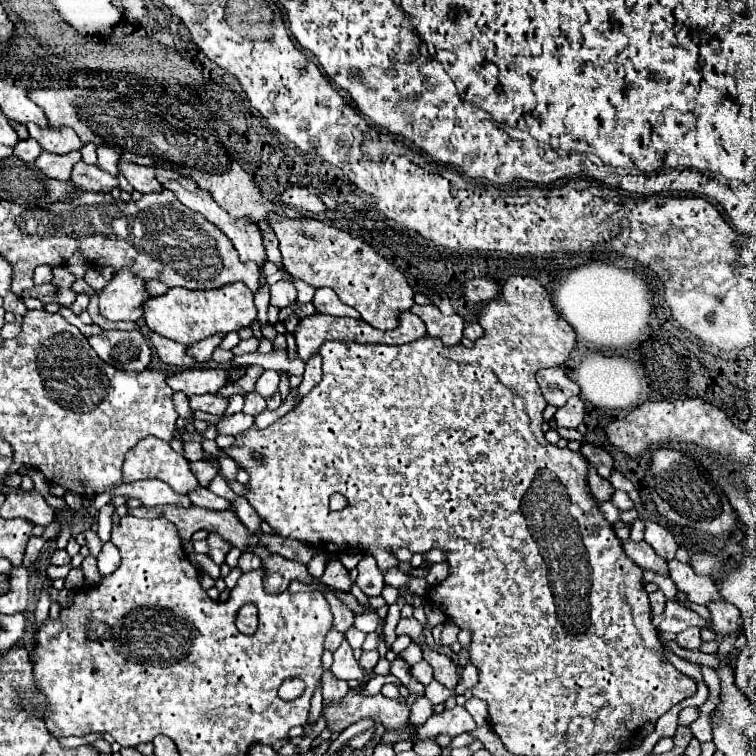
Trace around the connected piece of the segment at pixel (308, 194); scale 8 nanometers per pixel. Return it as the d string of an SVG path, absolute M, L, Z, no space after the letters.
M293 187L293 189L287 189L283 195L277 197L283 205L289 205L289 207L295 207L299 211L305 211L305 213L323 213L327 211L325 203L307 187Z

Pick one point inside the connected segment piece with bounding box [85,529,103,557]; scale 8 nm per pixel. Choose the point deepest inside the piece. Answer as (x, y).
(94, 543)

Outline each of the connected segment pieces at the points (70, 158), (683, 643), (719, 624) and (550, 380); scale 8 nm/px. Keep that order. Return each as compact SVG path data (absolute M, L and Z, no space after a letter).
M43 151L41 157L35 161L35 165L51 179L69 181L71 169L79 161L81 161L81 151L73 151L73 153L67 153L67 155L53 155L53 153Z
M691 627L691 629L687 629L687 631L681 631L681 633L677 633L675 641L677 641L679 647L685 647L685 649L693 649L693 651L697 651L697 649L701 647L699 629L697 629L697 627Z
M719 599L719 601L711 601L707 603L707 609L711 613L711 621L715 625L715 629L723 635L731 635L731 633L737 633L743 625L741 621L741 613L735 605L727 603L725 599Z
M549 367L549 369L541 369L537 373L537 383L543 391L543 397L549 405L555 407L563 407L567 403L569 397L579 395L579 387L577 383L573 383L563 369L559 367Z

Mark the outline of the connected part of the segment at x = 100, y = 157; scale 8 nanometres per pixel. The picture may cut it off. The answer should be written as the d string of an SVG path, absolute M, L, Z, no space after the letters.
M100 145L97 149L96 165L103 170L116 175L118 174L117 163L121 156L111 147L107 145Z

